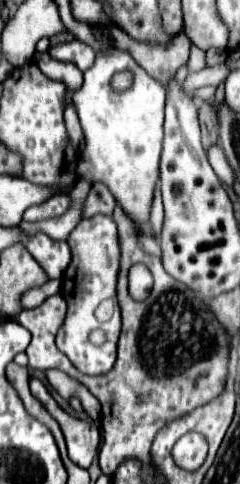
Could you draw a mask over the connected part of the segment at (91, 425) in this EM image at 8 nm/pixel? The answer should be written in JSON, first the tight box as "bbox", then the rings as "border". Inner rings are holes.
{"bbox":[30,378,100,468],"border":[[[30,378],[30,388],[32,394],[48,408],[48,412],[56,416],[68,444],[70,460],[76,462],[80,468],[90,468],[92,460],[98,456],[100,450],[100,422],[76,418],[62,410],[48,392],[48,388],[38,378]]]}

